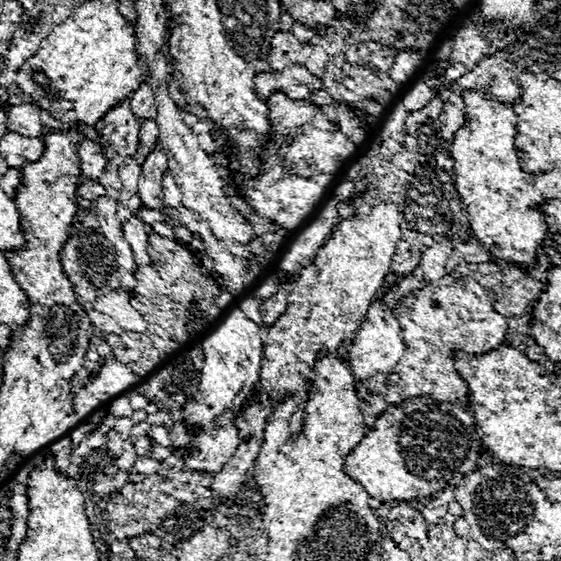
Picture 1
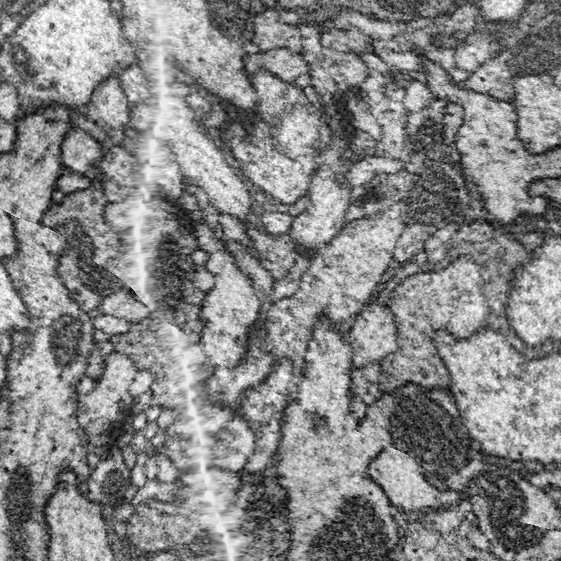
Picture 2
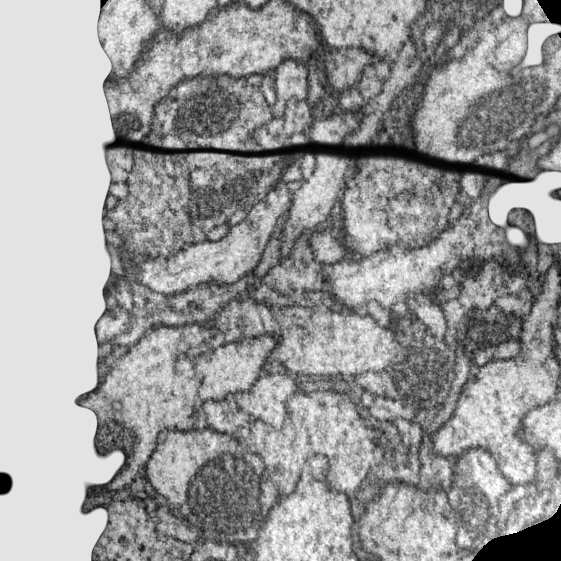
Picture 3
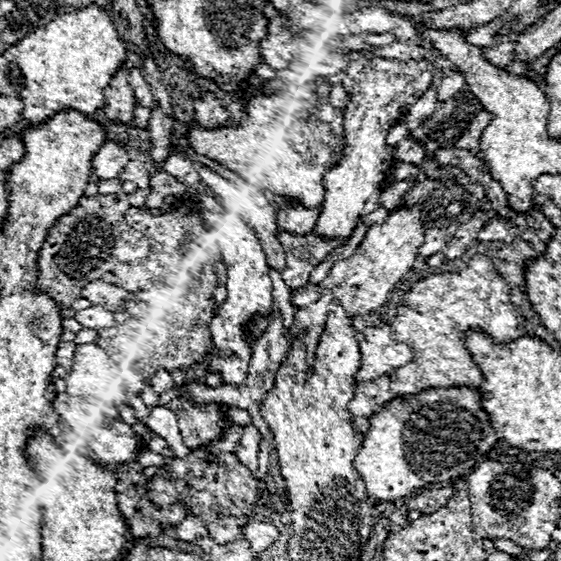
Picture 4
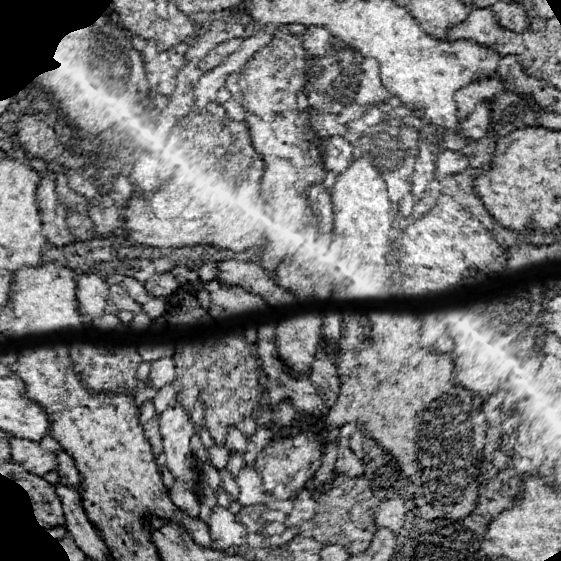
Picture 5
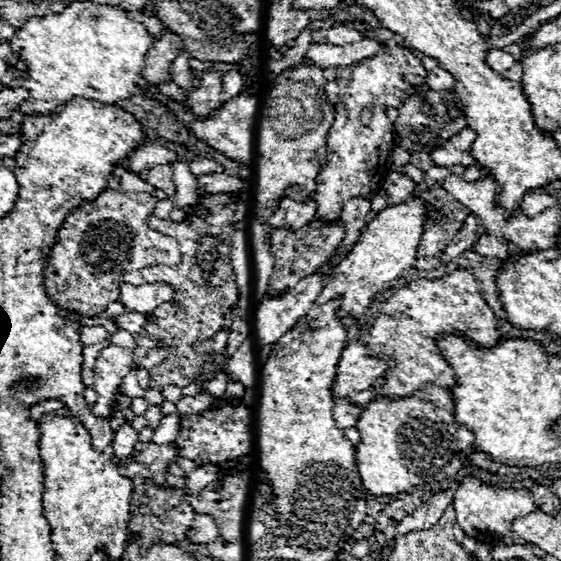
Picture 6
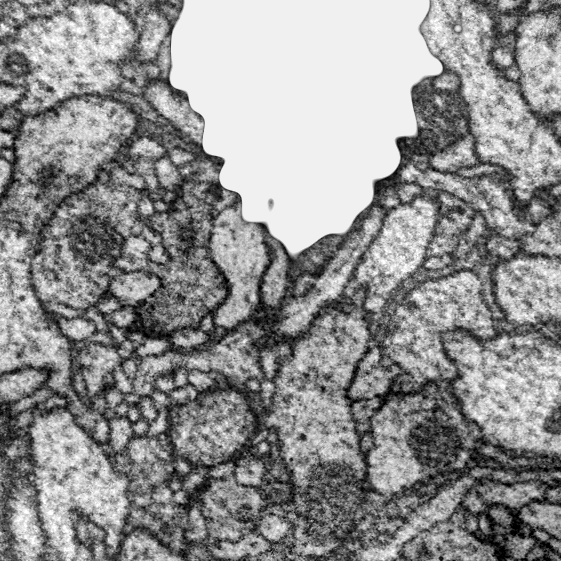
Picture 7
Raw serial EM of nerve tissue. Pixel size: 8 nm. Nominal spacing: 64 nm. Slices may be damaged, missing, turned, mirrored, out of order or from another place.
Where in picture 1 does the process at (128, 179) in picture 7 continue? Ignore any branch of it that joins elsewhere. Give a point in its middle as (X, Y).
(88, 188)

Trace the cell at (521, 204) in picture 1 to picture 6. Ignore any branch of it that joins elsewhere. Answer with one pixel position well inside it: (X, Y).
(424, 14)

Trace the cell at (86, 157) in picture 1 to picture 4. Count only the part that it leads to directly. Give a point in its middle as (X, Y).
(108, 162)

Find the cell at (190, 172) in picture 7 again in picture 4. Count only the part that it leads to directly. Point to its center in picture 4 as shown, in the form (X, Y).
(162, 185)

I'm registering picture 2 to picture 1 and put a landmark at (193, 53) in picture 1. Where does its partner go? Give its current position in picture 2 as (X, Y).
(174, 29)

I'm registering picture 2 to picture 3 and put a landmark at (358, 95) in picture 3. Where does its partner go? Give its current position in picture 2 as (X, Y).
(143, 100)

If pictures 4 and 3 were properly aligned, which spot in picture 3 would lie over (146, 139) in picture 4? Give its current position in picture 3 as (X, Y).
(334, 111)

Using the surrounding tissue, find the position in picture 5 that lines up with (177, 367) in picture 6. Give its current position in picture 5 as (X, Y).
(226, 391)

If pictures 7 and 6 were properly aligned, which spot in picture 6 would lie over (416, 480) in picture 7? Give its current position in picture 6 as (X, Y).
(409, 481)

